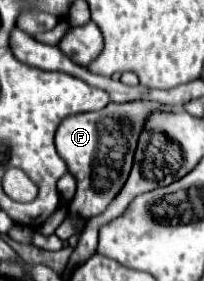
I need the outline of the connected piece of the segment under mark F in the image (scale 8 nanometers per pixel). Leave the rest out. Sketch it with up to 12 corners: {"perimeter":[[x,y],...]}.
{"perimeter":[[149,100],[71,114],[55,148],[71,214],[99,216],[131,172]]}

